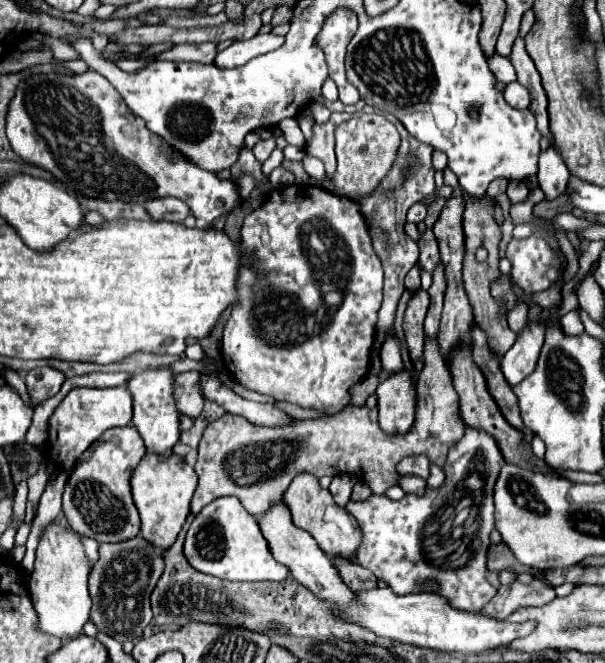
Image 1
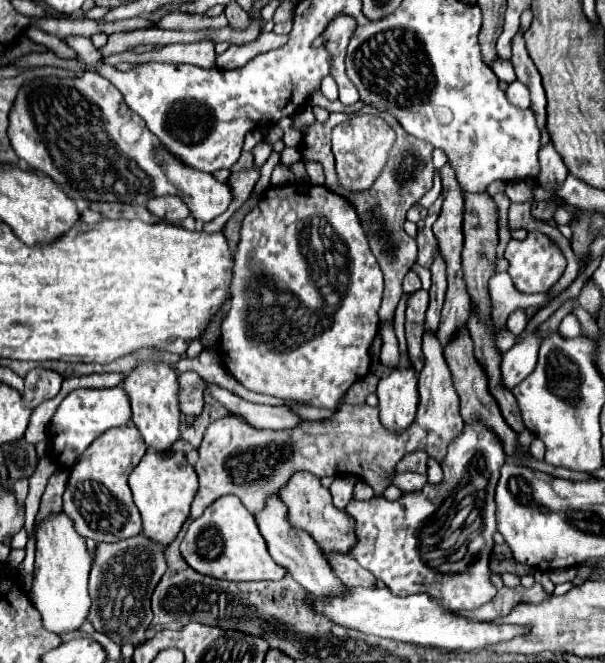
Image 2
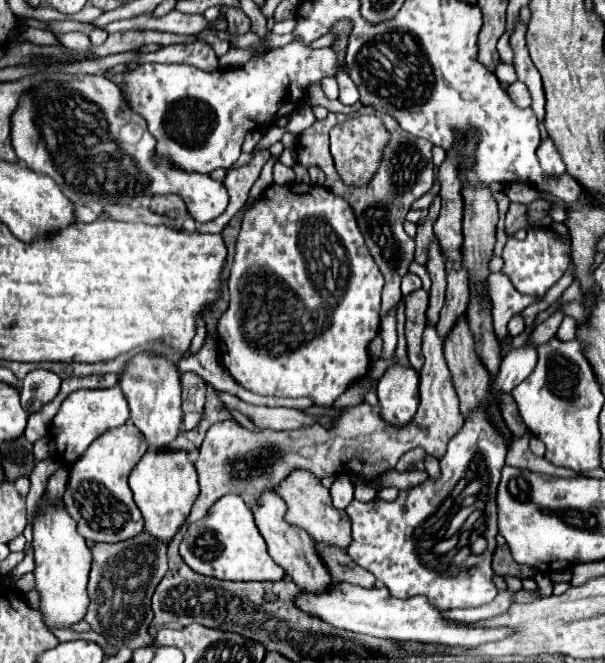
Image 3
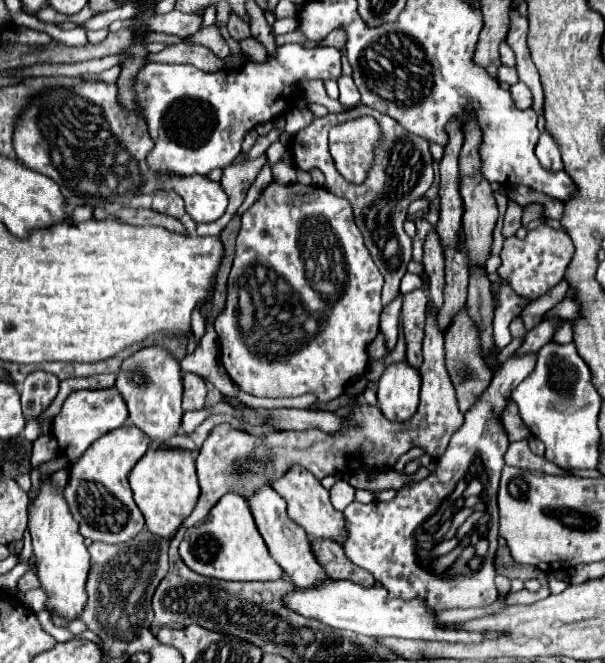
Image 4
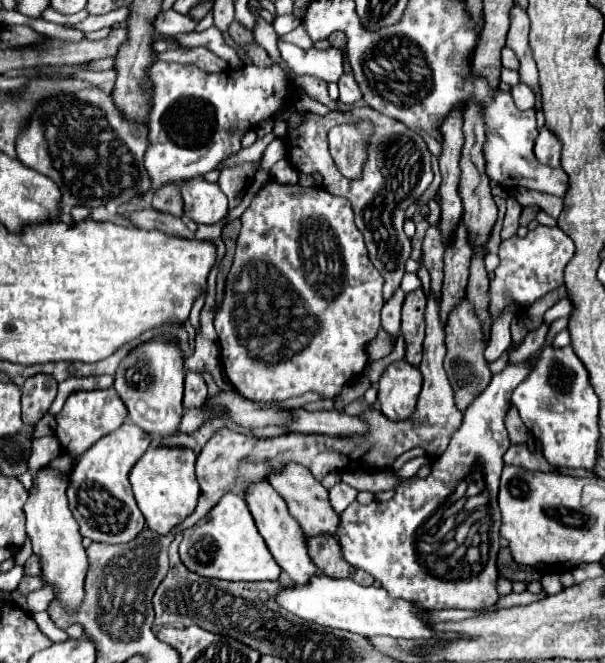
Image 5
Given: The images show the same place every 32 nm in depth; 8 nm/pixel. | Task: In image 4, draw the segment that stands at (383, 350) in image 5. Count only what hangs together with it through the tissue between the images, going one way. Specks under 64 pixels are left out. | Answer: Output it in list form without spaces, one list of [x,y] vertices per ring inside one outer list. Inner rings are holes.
[[[378,334],[368,344],[368,354],[370,354],[370,360],[378,360],[378,358],[384,358],[388,354],[388,348],[386,348],[386,342],[384,342],[384,334]]]

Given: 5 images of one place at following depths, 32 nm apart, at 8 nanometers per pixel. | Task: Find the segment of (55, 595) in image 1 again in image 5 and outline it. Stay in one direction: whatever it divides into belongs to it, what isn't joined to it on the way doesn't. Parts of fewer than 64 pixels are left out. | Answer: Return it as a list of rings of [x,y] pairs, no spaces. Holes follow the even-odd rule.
[[[50,466],[40,468],[34,476],[32,488],[28,490],[24,516],[26,516],[26,534],[30,536],[32,550],[42,564],[44,582],[52,588],[58,588],[58,600],[64,606],[76,608],[84,598],[84,576],[88,570],[88,556],[82,546],[78,522],[74,520],[68,508],[66,488],[68,488],[68,478],[62,478],[60,470]]]

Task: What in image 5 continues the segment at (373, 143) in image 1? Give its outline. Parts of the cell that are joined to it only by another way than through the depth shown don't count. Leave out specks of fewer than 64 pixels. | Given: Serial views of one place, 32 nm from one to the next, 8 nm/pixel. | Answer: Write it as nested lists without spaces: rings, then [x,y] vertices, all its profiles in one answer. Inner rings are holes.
[[[370,122],[344,124],[334,126],[330,130],[330,154],[338,166],[338,170],[346,178],[360,178],[362,164],[366,162],[366,138],[372,136]]]

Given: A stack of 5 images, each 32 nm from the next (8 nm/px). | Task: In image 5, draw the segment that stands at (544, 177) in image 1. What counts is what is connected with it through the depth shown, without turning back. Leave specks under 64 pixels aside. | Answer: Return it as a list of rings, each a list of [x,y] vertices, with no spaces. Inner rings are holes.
[[[542,126],[538,130],[538,138],[536,138],[536,144],[534,144],[534,154],[536,158],[546,164],[546,166],[560,166],[560,140],[556,138],[556,134],[552,134],[552,130],[548,126]]]

